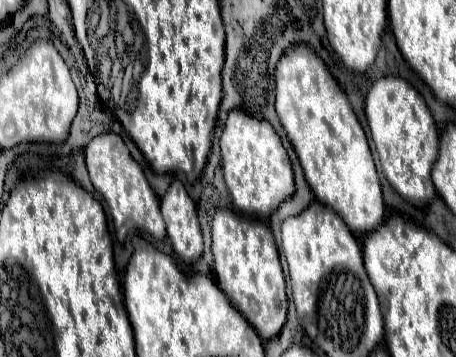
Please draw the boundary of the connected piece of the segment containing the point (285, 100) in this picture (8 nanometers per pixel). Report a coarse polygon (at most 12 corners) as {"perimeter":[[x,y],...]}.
{"perimeter":[[304,43],[276,113],[320,203],[356,235],[384,219],[368,137]]}

